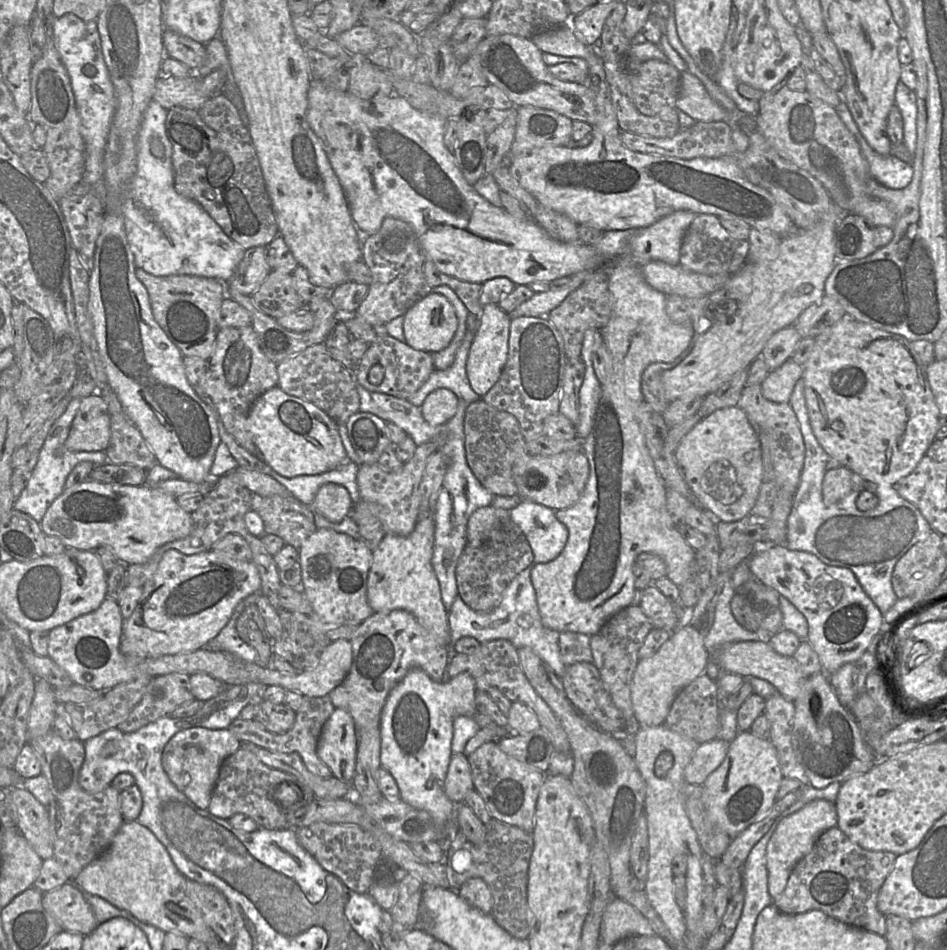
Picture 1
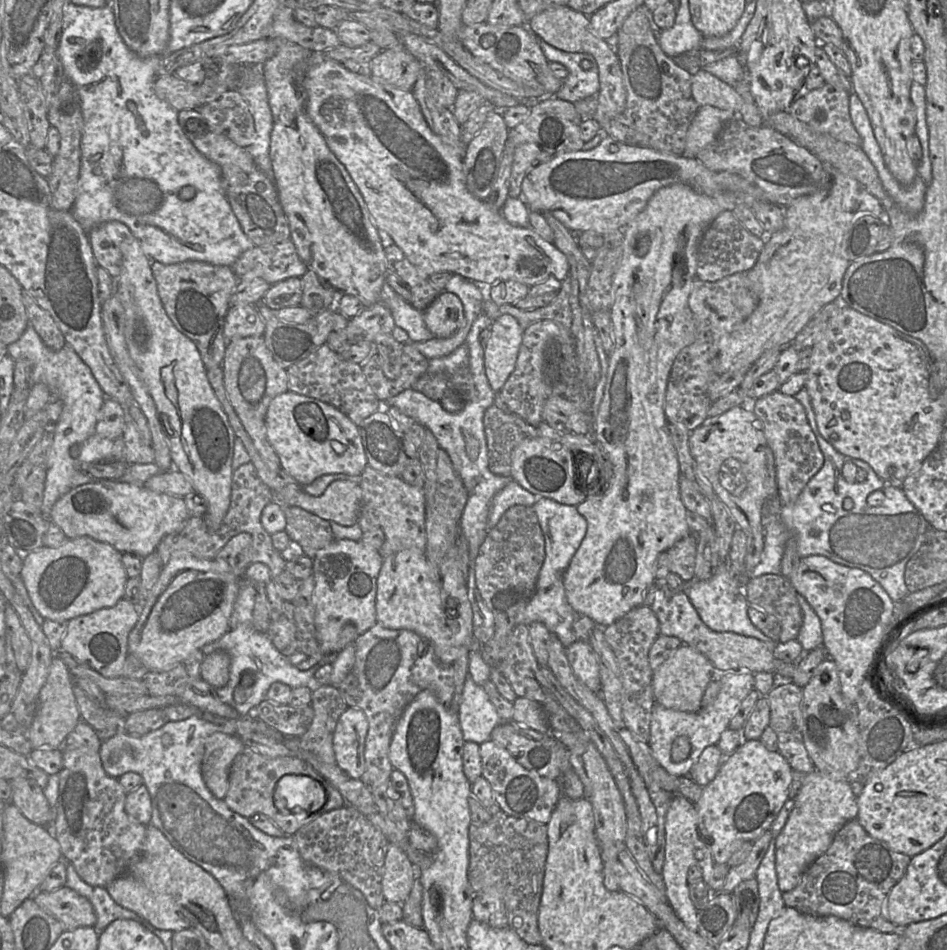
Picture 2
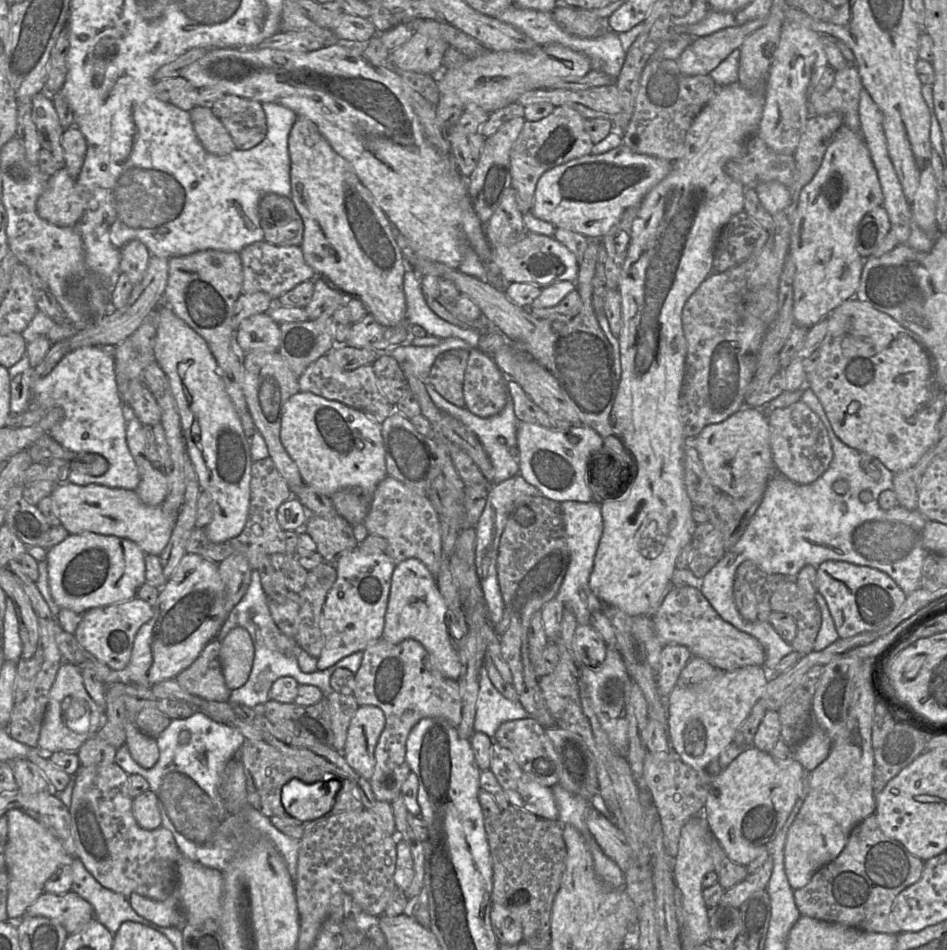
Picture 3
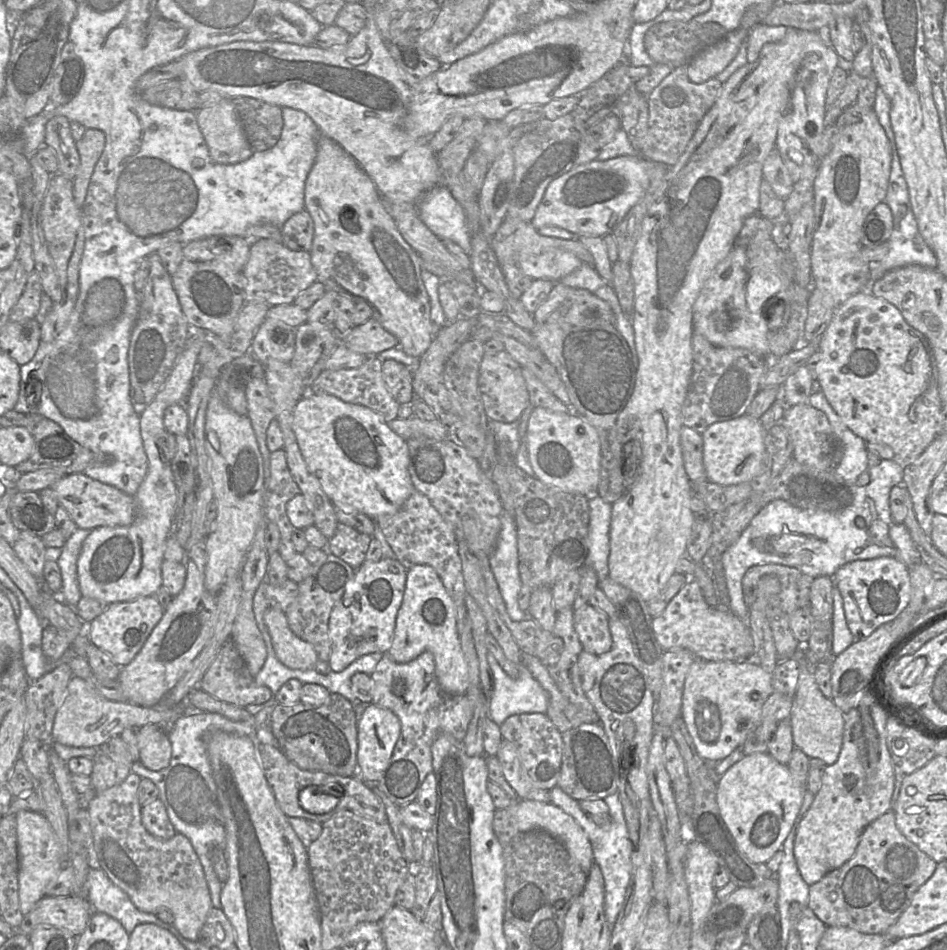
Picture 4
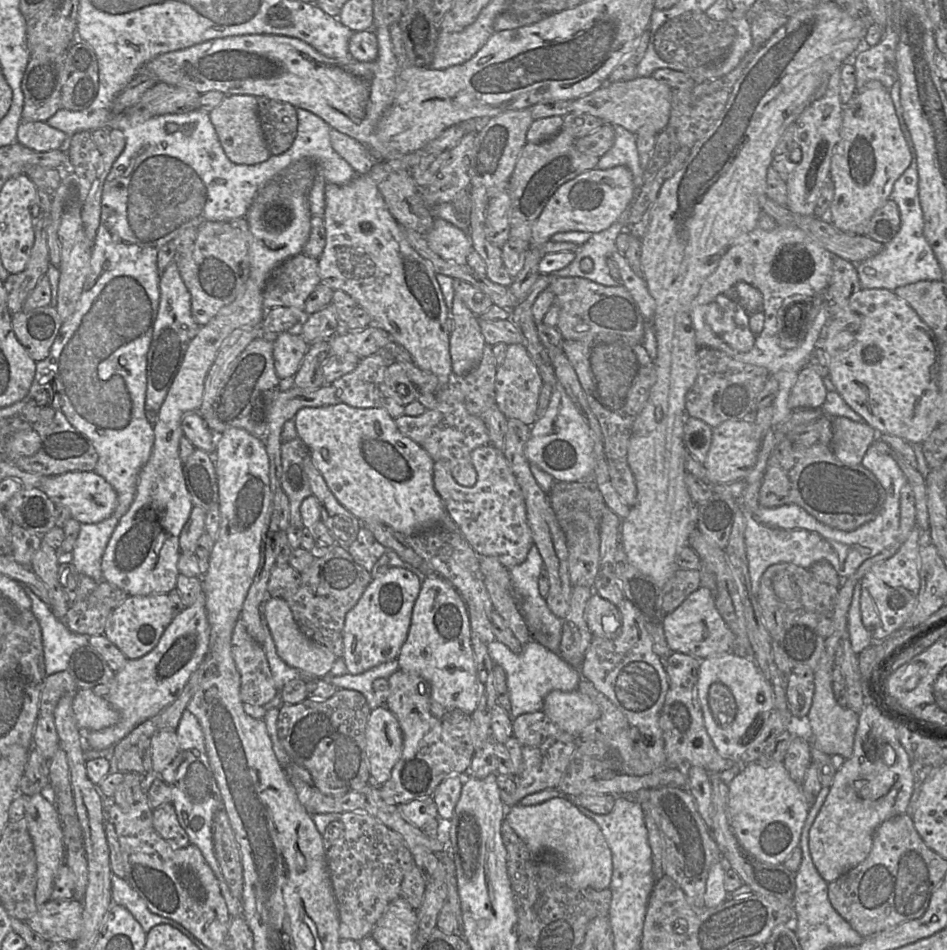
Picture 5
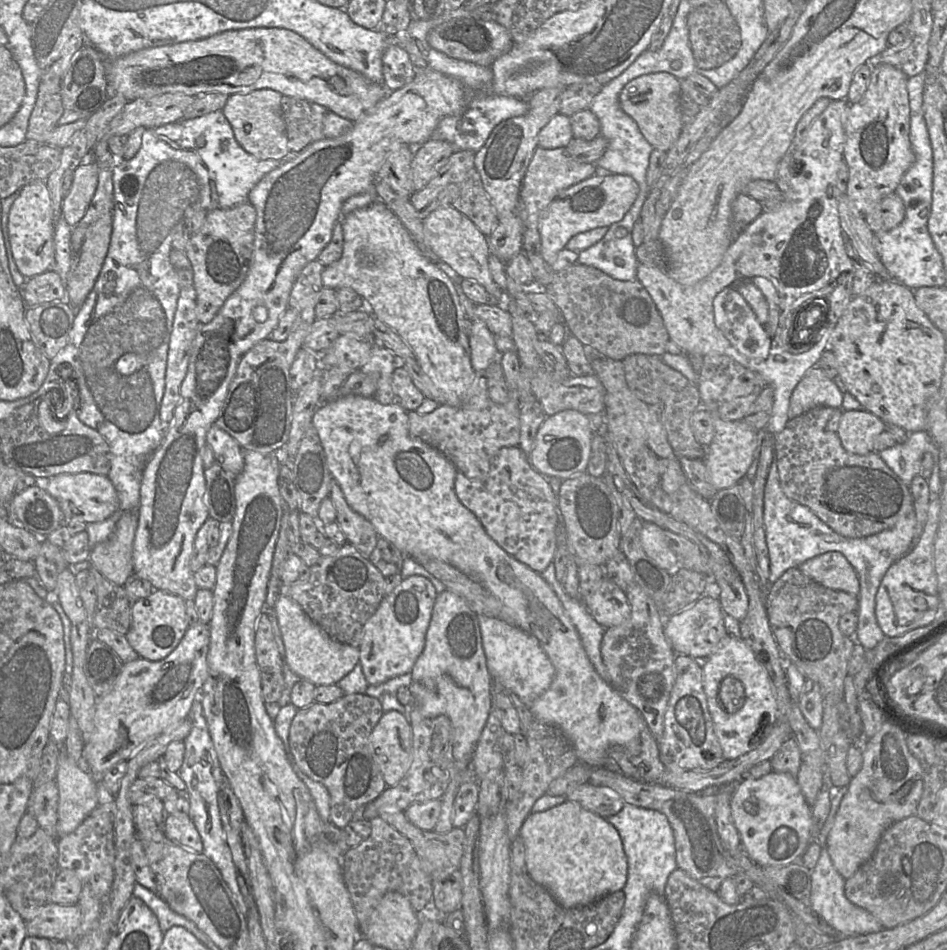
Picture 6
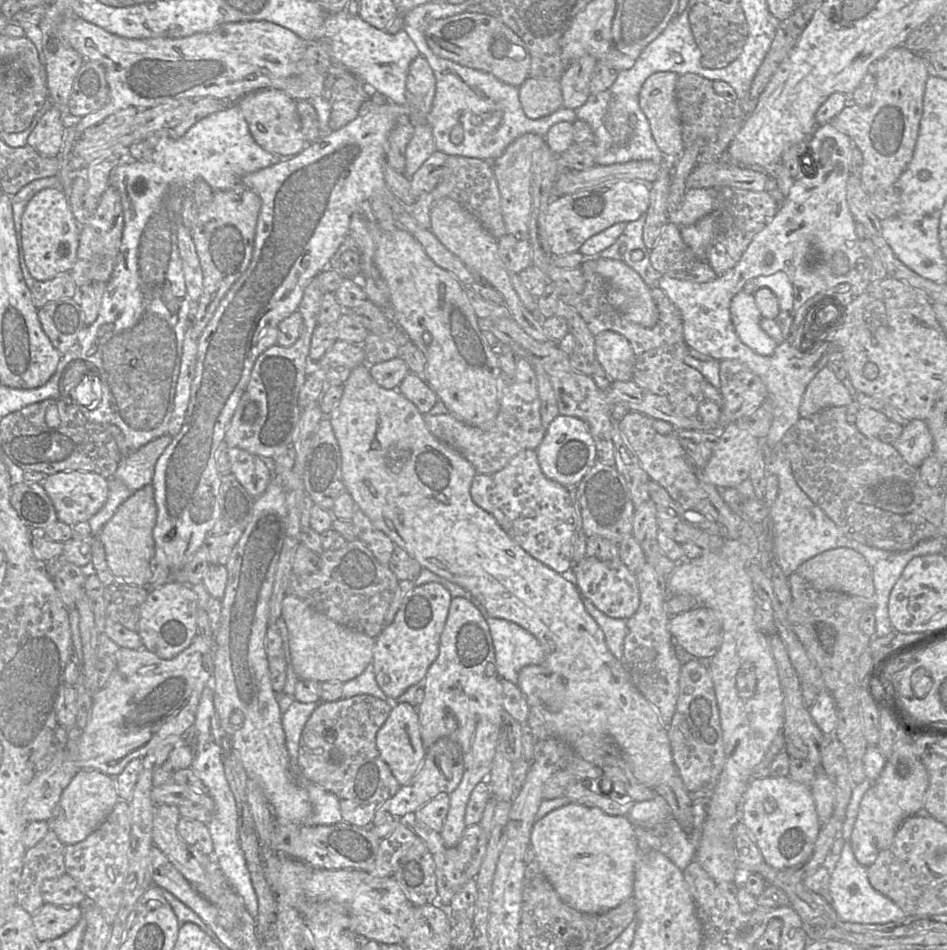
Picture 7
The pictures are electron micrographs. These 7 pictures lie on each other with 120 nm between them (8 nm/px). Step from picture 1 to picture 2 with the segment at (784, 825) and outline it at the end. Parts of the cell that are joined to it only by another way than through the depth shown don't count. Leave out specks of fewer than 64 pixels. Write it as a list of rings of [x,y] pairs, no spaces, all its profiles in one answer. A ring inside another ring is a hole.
[[[816,770],[807,775],[787,823],[775,840],[776,872],[782,893],[799,884],[805,870],[827,851],[836,833],[857,814],[857,795],[851,780],[836,780]]]

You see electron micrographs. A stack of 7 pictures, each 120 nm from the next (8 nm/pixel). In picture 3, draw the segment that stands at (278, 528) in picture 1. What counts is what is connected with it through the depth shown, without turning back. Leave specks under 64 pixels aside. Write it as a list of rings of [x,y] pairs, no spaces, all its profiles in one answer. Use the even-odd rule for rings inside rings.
[[[311,515],[300,530],[306,532],[316,543],[324,562],[335,563],[343,554],[359,547],[353,533],[353,525],[340,516],[324,518]]]

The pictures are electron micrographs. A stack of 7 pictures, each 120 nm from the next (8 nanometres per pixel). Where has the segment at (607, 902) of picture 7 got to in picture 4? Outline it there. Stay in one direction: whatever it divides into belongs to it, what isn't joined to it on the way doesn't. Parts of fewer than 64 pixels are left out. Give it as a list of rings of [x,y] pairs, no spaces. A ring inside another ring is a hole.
[[[517,800],[506,808],[512,824],[521,832],[544,830],[560,840],[582,871],[588,873],[595,864],[593,849],[587,834],[576,820],[553,803]]]

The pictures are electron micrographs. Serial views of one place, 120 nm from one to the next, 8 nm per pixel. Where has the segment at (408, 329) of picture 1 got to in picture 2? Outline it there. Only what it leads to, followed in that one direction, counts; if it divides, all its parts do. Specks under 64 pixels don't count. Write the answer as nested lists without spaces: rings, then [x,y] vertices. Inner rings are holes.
[[[443,291],[423,311],[423,320],[434,338],[448,338],[463,326],[463,304],[455,294]]]

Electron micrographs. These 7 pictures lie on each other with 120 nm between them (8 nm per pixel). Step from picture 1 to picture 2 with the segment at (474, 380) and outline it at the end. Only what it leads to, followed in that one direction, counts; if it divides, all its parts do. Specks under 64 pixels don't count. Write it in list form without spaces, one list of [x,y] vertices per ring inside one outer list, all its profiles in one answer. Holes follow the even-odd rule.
[[[508,314],[492,321],[490,335],[484,345],[484,367],[491,388],[498,392],[514,371],[523,330]]]

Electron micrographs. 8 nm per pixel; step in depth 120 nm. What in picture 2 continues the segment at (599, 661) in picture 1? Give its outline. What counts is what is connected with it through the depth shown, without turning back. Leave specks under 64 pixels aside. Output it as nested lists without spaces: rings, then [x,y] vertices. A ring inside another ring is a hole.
[[[641,605],[633,608],[612,624],[603,627],[603,633],[615,655],[622,681],[623,724],[636,739],[647,743],[650,737],[652,712],[656,705],[649,650],[659,636],[658,619],[651,608]]]

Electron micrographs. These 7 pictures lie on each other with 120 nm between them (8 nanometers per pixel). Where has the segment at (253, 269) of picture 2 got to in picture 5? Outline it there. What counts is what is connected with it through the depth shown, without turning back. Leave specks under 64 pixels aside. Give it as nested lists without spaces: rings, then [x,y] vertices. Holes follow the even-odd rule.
[[[297,254],[270,274],[263,290],[263,307],[283,306],[304,312],[307,298],[320,283],[318,259]]]

